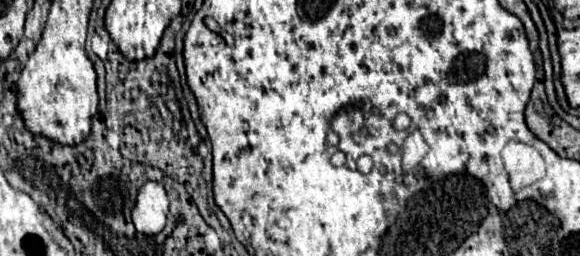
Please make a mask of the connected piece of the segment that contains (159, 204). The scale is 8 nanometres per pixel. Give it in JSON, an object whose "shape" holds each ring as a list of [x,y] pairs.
{"shape":[[[148,181],[136,199],[136,207],[132,209],[132,221],[136,231],[144,235],[156,235],[164,229],[168,215],[168,197],[160,183]]]}

